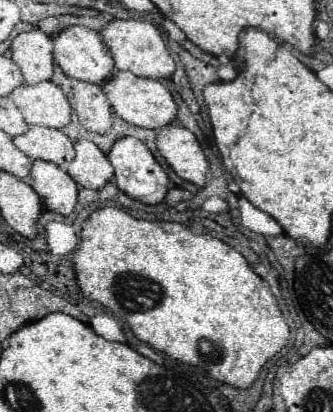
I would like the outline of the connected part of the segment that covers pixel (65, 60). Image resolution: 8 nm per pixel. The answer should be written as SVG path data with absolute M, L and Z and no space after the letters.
M68 27L64 29L58 37L56 37L56 61L62 67L62 71L72 77L72 79L80 79L80 81L88 81L94 85L104 85L106 81L114 79L114 59L110 55L110 47L106 47L106 41L102 39L100 33L90 31L86 27Z

